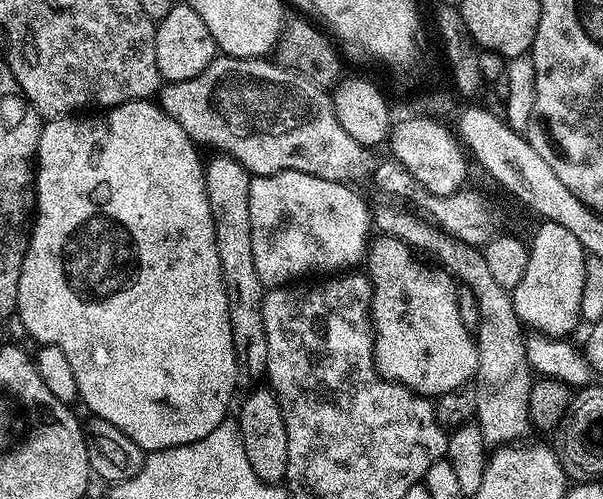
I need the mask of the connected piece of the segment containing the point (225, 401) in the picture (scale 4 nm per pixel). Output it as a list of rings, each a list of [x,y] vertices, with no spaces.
[[[152,101],[123,103],[111,108],[107,114],[88,113],[83,117],[47,120],[40,128],[40,144],[36,146],[36,210],[28,252],[22,261],[22,277],[18,277],[16,313],[21,315],[31,338],[57,347],[68,358],[72,379],[85,405],[93,411],[93,416],[117,426],[146,453],[190,445],[194,441],[202,441],[206,433],[214,433],[214,429],[218,429],[218,425],[229,418],[228,406],[236,391],[236,378],[242,375],[242,363],[234,349],[234,333],[230,329],[230,305],[226,297],[218,245],[214,241],[214,217],[206,197],[204,163],[196,151],[199,151],[197,144],[192,142],[182,125],[178,125],[178,121],[171,119],[163,107]]]

